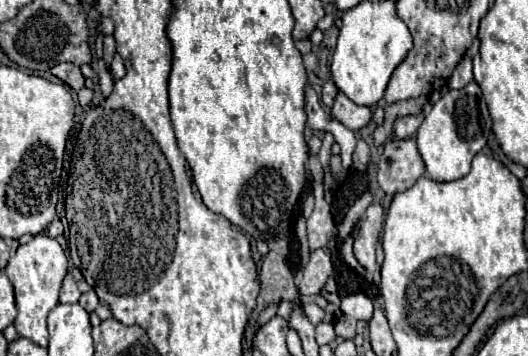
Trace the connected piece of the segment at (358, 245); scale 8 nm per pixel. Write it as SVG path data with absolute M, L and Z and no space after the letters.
M374 201L366 209L366 215L360 223L358 235L354 239L354 255L360 261L360 265L366 267L368 273L376 271L374 251L376 251L376 245L378 245L378 239L380 239L382 225L384 225L384 209L378 201Z

